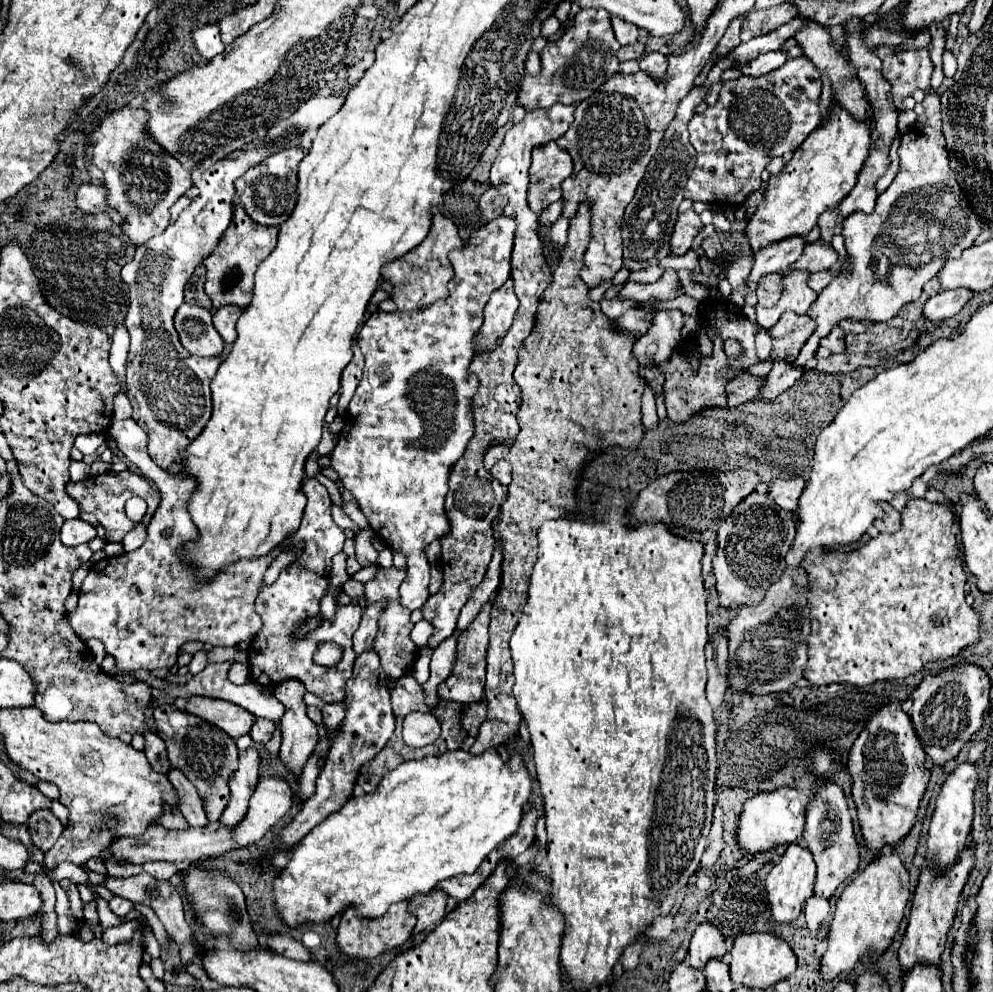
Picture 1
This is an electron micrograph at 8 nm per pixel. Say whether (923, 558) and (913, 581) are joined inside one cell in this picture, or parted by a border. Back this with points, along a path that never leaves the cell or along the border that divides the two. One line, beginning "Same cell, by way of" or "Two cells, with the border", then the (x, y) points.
Same cell, by way of (919, 570)

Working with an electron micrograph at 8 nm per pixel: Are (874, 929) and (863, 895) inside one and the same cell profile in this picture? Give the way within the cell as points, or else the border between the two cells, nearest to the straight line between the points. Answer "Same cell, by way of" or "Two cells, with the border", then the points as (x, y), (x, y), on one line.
Same cell, by way of (861, 914)

